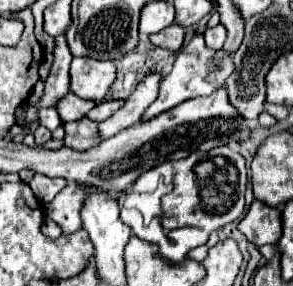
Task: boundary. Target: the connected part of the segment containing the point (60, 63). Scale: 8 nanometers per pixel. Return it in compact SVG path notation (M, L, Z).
M65 33L61 37L55 37L55 51L53 51L55 59L49 71L49 77L45 79L45 91L41 95L41 99L37 101L37 105L29 105L25 109L25 125L29 127L35 119L37 119L37 111L43 107L55 107L57 101L61 97L65 97L71 89L69 89L69 65L71 65L71 51L67 47L65 41Z

